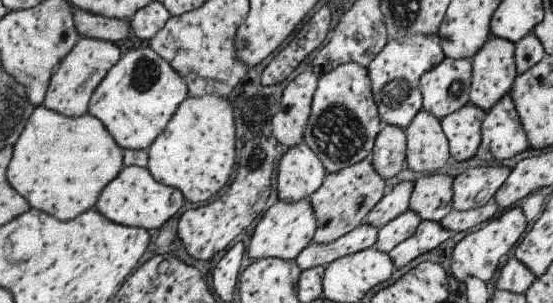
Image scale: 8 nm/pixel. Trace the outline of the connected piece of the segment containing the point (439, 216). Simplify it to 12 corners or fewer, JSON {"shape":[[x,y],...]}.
{"shape":[[454,177],[414,182],[409,207],[439,222],[452,210]]}

